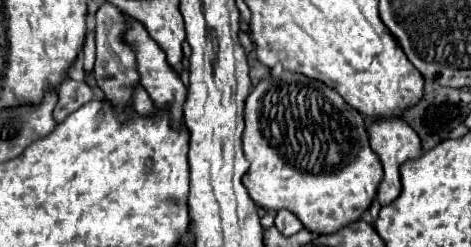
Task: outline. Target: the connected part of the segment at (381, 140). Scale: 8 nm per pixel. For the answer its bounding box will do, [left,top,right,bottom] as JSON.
[369,118,423,206]

